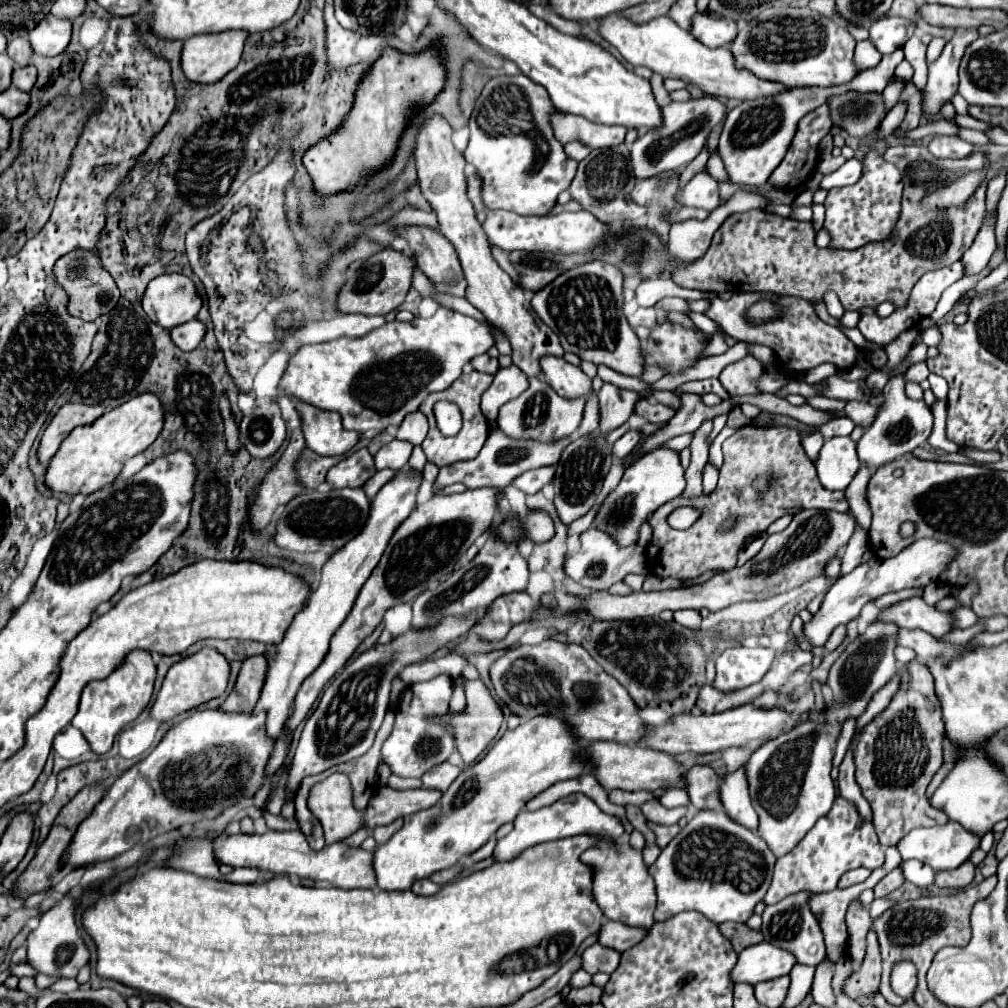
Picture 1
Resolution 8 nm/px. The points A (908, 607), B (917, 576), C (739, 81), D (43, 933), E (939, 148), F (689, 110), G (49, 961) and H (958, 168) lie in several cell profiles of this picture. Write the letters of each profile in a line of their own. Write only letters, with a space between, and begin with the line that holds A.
A
B
C
D G
E
F
H

